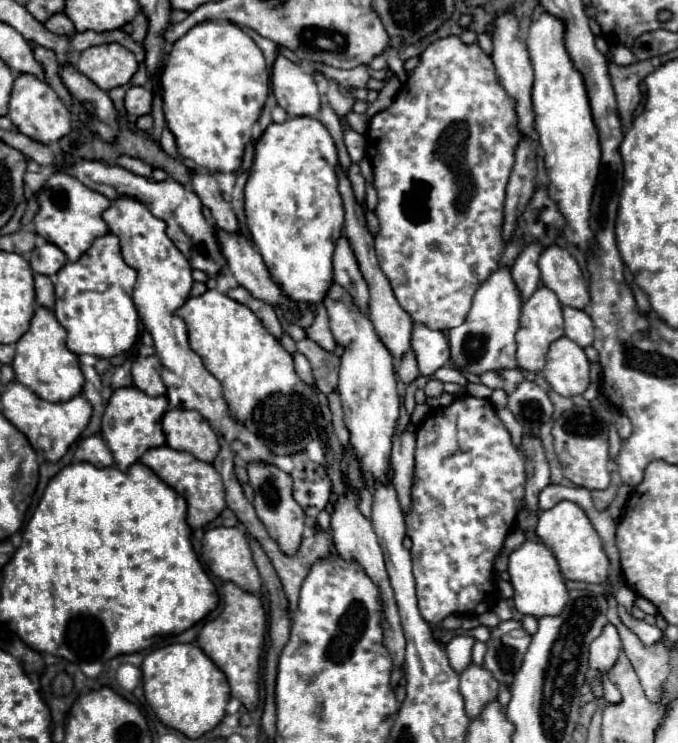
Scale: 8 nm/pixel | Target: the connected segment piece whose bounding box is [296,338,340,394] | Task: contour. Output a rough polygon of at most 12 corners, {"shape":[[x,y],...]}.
{"shape":[[310,338],[300,340],[302,352],[322,394],[338,384],[340,358]]}

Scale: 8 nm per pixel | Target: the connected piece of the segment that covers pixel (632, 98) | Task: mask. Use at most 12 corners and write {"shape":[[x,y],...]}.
{"shape":[[660,58],[630,66],[610,62],[618,112],[626,128],[642,100],[642,80]]}

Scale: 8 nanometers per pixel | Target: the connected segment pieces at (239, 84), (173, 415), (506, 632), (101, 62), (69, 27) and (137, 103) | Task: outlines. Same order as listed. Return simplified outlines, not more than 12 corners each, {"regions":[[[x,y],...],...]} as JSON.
{"regions":[[[238,24],[172,44],[160,84],[178,154],[236,172],[270,92]],[[168,410],[170,448],[214,462],[218,434],[196,410]],[[500,622],[486,642],[486,670],[512,686],[532,636]],[[120,44],[80,54],[76,70],[108,92],[130,82],[138,60]],[[64,14],[44,24],[58,36],[74,36],[74,24]],[[132,86],[124,104],[128,114],[150,114],[152,92]]]}

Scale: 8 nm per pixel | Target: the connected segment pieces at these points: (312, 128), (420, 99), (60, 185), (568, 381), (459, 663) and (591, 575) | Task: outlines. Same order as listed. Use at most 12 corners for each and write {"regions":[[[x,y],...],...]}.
{"regions":[[[270,124],[244,188],[248,230],[296,302],[332,286],[344,226],[336,144]],[[432,42],[368,126],[376,254],[460,326],[520,144],[492,58]],[[66,172],[36,192],[36,234],[76,262],[110,200]],[[570,338],[552,342],[542,376],[562,396],[582,394],[590,362]],[[454,636],[444,648],[456,674],[472,662],[476,638]],[[574,502],[540,512],[536,536],[566,580],[600,584],[610,562]]]}

